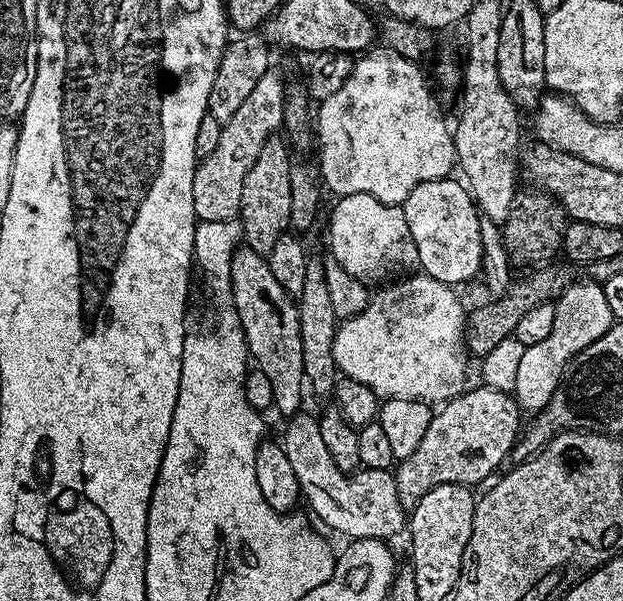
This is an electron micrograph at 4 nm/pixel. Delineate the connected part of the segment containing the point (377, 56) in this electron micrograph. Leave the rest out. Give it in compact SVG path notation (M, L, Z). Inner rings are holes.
M374 47L354 62L352 75L333 95L328 95L316 109L317 164L325 188L338 197L372 195L380 203L405 206L408 195L420 183L439 181L456 169L454 134L446 126L442 109L434 102L434 93L415 62L404 59L397 49Z

